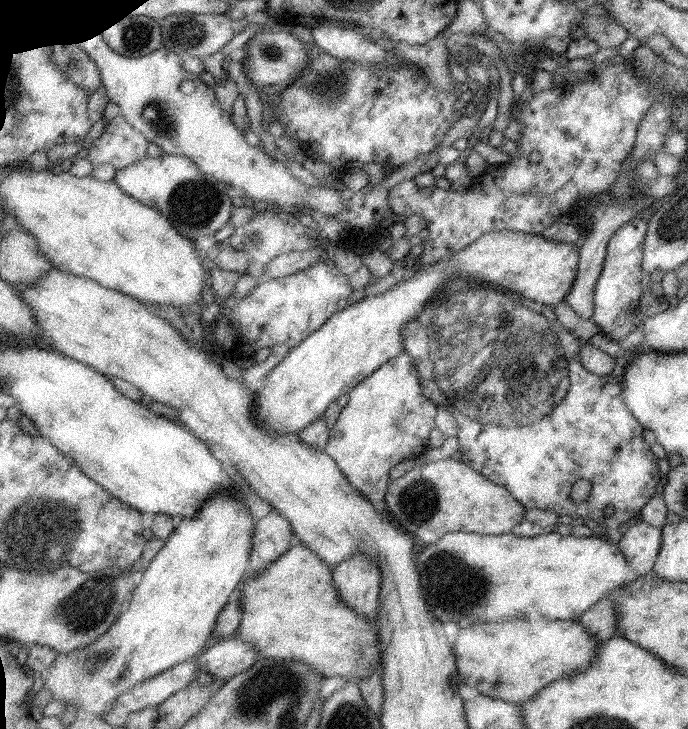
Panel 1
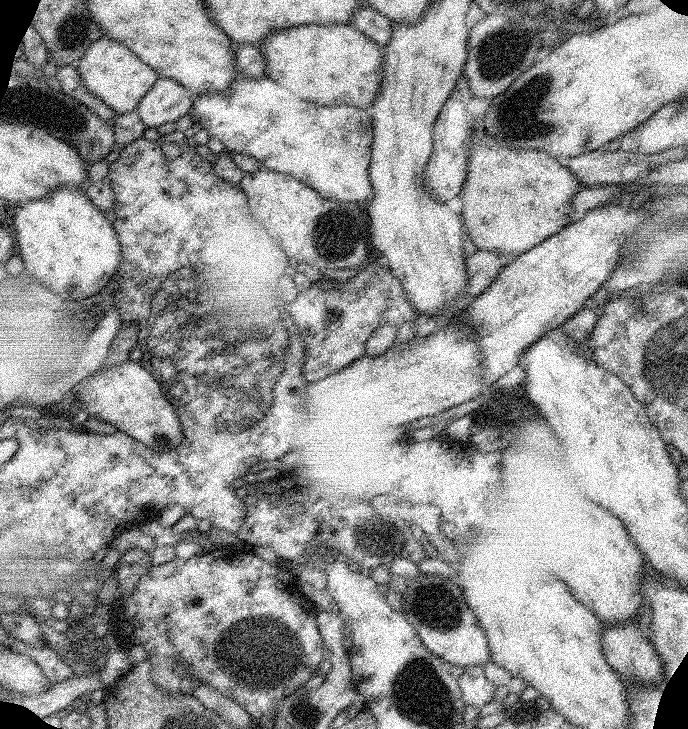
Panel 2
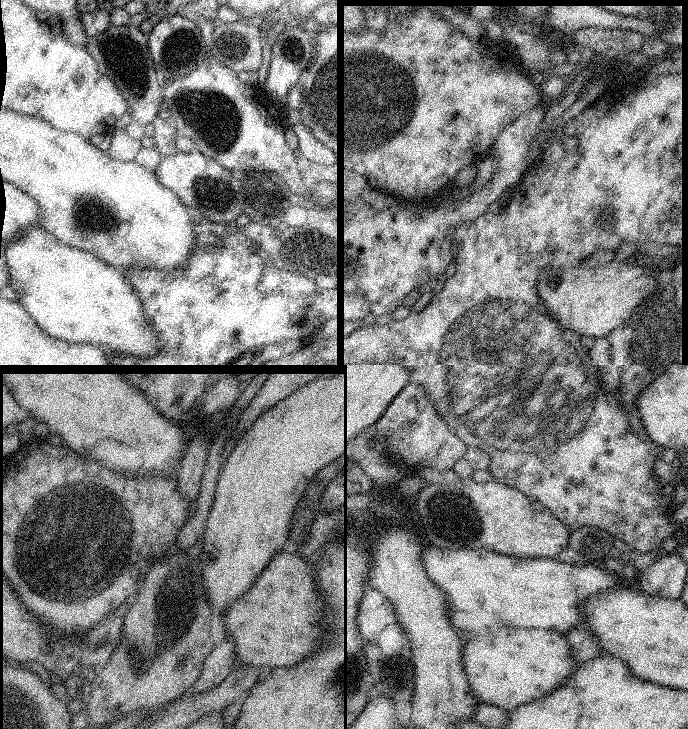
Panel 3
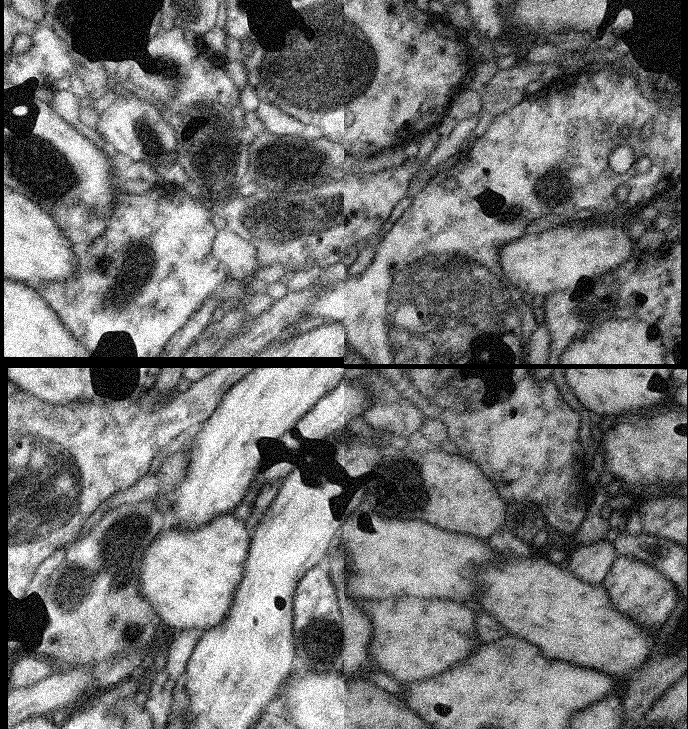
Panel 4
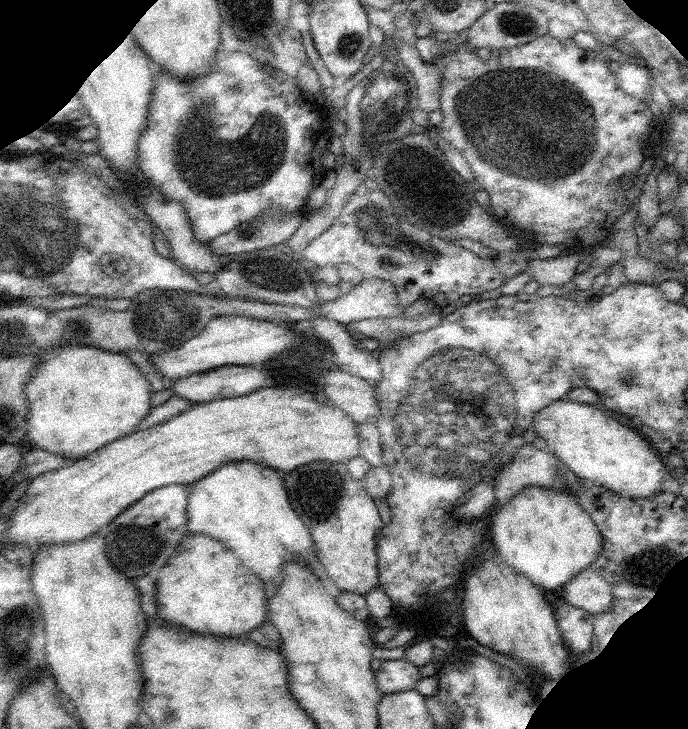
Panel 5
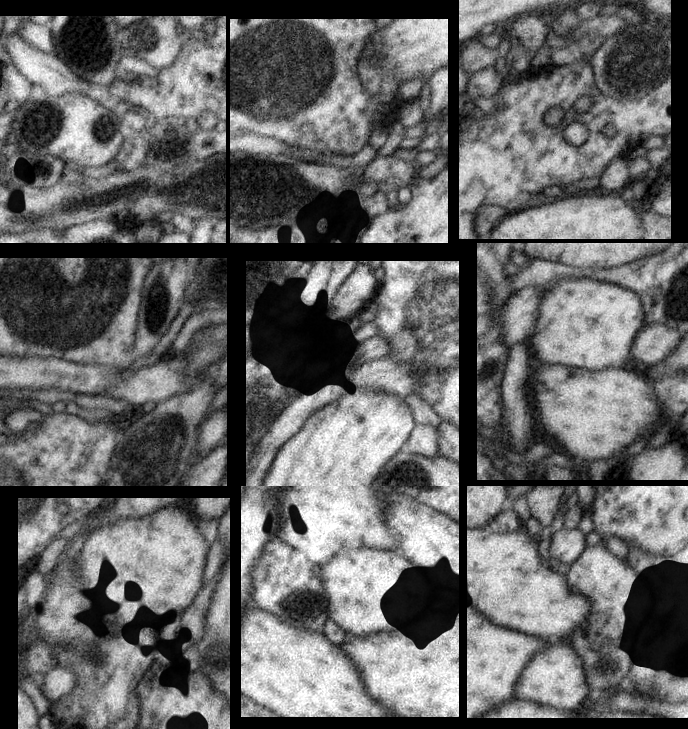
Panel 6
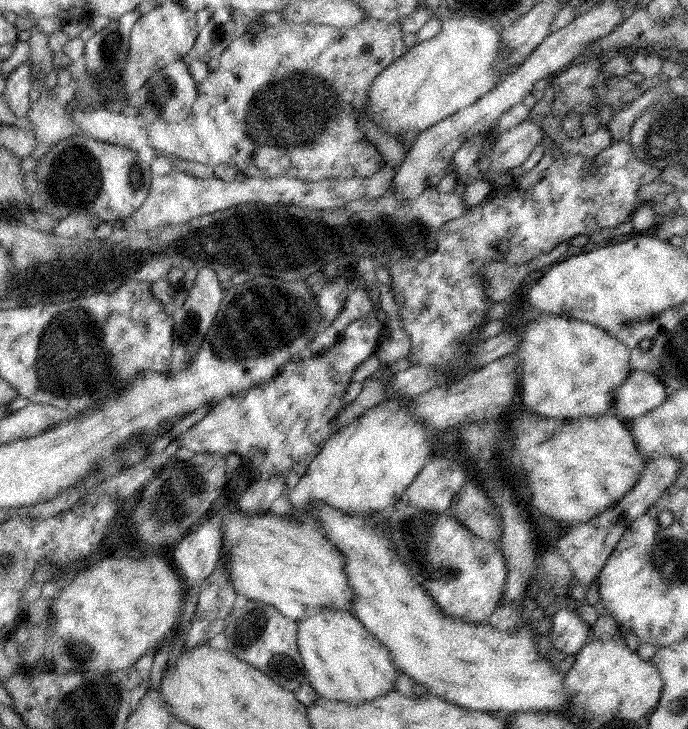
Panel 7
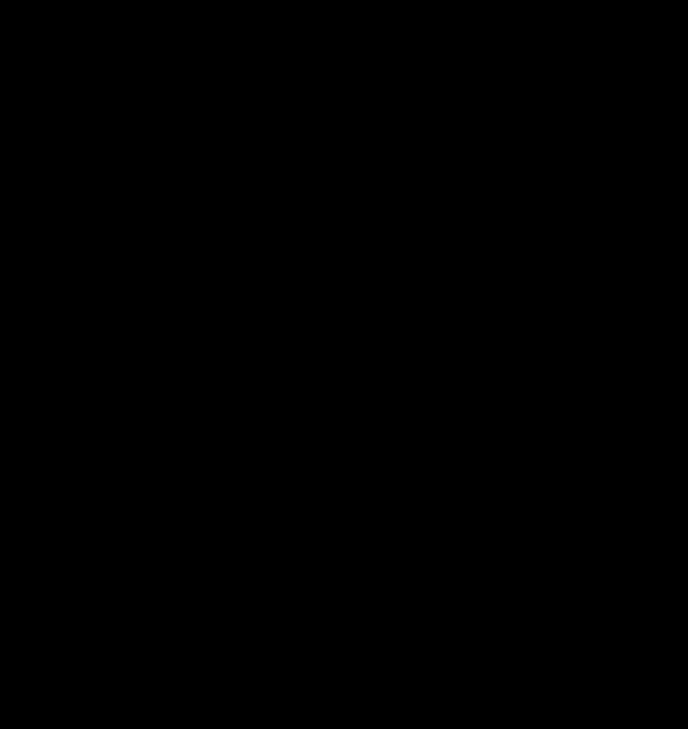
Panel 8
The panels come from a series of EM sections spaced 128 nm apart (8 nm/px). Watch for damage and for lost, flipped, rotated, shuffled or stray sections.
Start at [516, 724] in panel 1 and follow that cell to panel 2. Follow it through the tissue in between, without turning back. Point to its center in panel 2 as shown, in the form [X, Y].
[374, 25]

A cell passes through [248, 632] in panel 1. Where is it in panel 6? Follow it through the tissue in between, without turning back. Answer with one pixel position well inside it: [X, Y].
[142, 571]

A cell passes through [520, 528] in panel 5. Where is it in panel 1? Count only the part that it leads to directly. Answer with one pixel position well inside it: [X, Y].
[687, 401]

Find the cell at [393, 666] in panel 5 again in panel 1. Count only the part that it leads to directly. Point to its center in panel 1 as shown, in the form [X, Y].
[640, 545]

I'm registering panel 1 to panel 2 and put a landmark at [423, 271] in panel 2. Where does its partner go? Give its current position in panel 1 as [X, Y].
[330, 502]

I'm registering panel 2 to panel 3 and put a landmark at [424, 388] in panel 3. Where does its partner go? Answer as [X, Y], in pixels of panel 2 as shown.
[310, 369]

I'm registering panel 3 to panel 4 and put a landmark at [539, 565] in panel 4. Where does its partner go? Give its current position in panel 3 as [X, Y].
[609, 587]

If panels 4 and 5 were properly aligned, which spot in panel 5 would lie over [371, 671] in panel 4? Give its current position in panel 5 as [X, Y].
[155, 607]

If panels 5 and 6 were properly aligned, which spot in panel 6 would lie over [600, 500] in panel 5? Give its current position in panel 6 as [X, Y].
[618, 272]

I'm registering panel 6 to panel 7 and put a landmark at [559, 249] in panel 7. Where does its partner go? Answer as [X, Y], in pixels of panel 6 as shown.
[526, 196]

